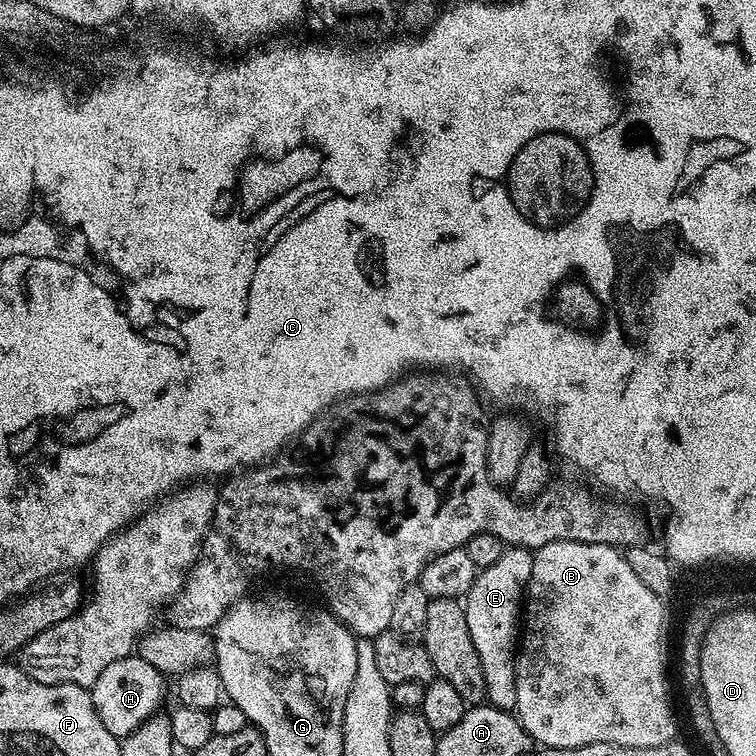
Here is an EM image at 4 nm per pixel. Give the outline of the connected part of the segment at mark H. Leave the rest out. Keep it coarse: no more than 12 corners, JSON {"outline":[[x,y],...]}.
{"outline":[[133,654],[91,686],[117,738],[157,715],[166,677]]}

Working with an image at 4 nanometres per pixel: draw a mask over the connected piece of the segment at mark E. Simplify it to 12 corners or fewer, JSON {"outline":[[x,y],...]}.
{"outline":[[509,547],[462,603],[486,700],[516,706],[533,553]]}

